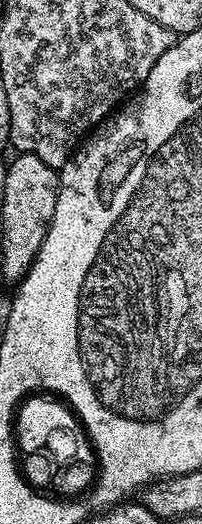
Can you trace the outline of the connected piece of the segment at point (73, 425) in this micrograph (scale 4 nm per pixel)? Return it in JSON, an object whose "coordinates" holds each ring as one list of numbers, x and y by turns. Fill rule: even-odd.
{"coordinates":[[30,396,16,411,16,446,35,462,33,485,51,486,58,496,78,496,96,481,96,455,77,414,65,401,54,396]]}

